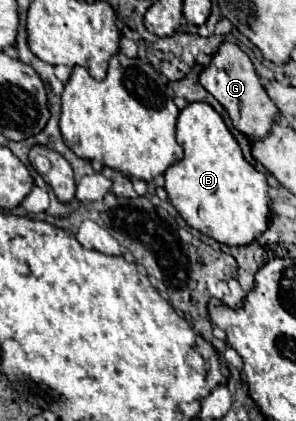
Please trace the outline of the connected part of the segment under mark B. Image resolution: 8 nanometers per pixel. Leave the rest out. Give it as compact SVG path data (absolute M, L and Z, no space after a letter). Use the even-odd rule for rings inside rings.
M191 102L179 112L177 142L183 144L185 154L163 174L163 188L173 208L191 228L221 244L249 244L267 228L271 216L265 174L257 172L243 158L243 152L223 118L207 102Z

